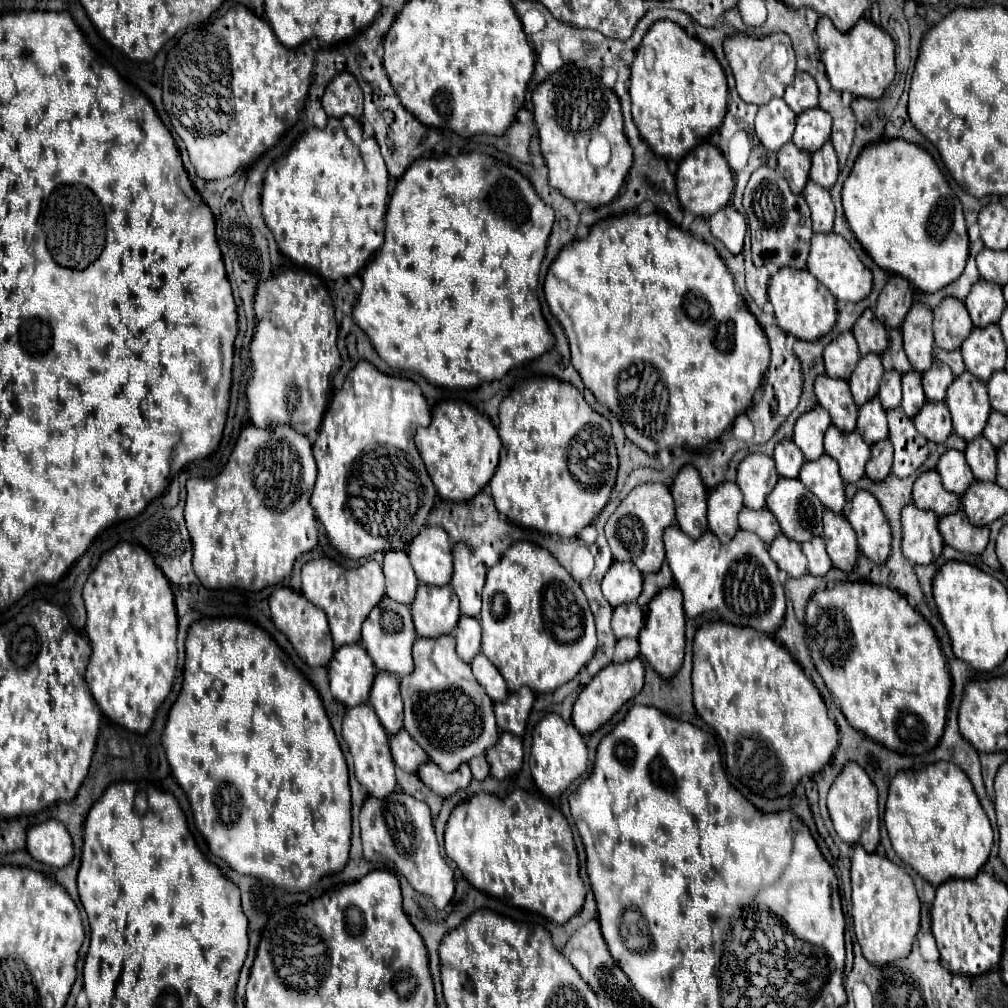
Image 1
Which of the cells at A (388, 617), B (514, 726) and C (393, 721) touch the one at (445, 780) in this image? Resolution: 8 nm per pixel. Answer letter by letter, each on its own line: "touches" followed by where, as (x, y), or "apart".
A: apart
B: apart
C: apart

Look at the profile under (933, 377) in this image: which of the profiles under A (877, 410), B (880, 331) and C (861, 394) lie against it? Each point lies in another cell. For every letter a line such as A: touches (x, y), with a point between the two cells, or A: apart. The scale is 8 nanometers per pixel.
A: apart
B: apart
C: apart

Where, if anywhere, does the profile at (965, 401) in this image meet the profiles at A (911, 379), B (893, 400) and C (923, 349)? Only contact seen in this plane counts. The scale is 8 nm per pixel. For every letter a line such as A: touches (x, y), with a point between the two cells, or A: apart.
A: apart
B: apart
C: apart

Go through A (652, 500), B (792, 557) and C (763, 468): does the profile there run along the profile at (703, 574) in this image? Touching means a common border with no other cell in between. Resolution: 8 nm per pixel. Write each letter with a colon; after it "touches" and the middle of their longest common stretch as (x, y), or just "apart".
A: touches (663, 541)
B: touches (772, 558)
C: apart

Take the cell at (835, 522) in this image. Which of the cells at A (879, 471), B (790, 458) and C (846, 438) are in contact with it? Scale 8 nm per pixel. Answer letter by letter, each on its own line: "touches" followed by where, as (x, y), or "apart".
A: apart
B: apart
C: apart

